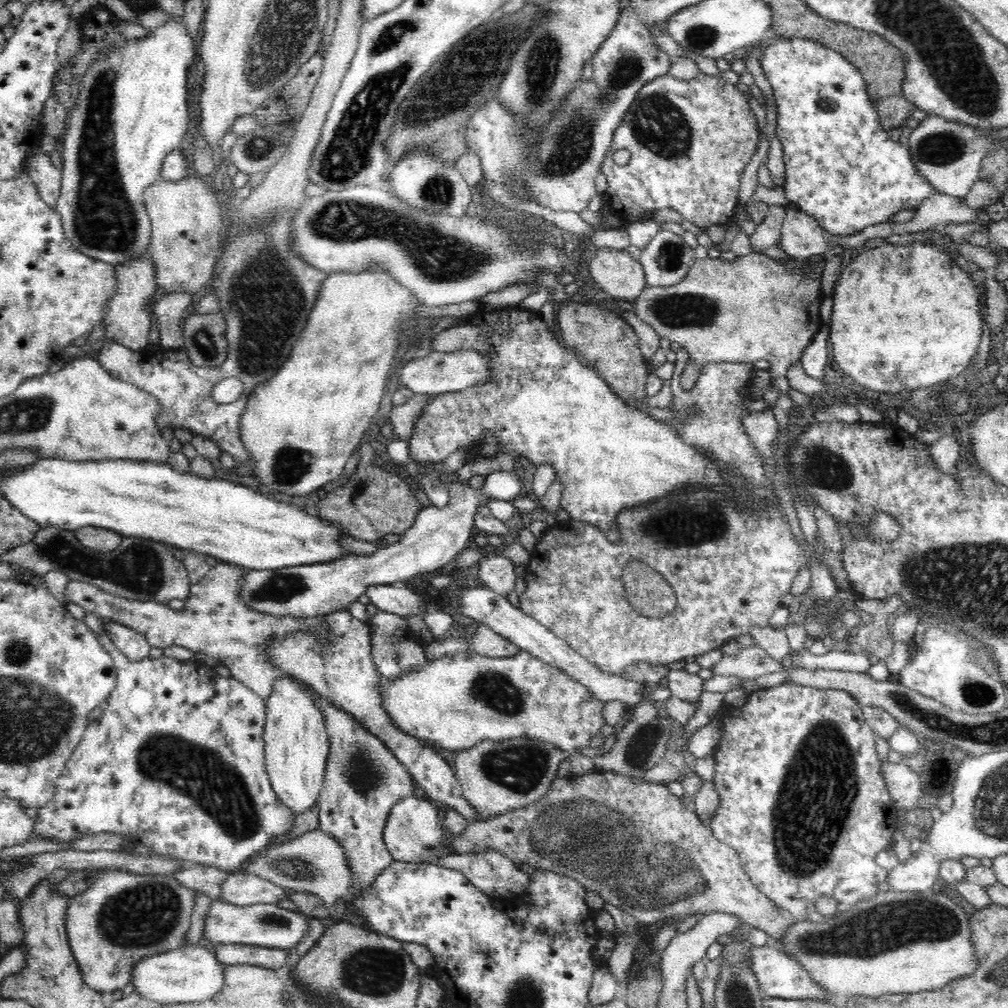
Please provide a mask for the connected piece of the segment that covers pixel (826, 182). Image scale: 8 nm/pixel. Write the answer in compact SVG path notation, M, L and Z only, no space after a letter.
M782 38L779 41L770 44L766 49L758 49L759 60L761 62L762 70L768 78L773 90L773 96L777 104L777 129L776 134L782 143L783 161L785 162L785 176L786 180L783 184L783 190L790 204L794 204L799 210L806 214L813 216L818 224L834 236L855 236L862 232L862 229L870 225L888 222L894 214L908 210L908 208L917 209L919 204L922 204L926 198L934 196L934 194L941 194L942 192L934 189L930 181L926 181L920 171L916 171L916 165L912 161L910 155L910 147L900 143L900 141L892 141L888 130L884 129L879 123L877 112L870 100L870 95L867 91L867 84L860 71L841 54L838 54L831 48L826 48L823 44L814 42L811 39L802 38Z

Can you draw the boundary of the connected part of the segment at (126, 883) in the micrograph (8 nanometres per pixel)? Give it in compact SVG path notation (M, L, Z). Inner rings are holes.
M102 870L102 872L100 872L100 876L98 876L98 878L90 884L90 888L86 888L82 894L72 897L72 900L70 900L70 906L68 906L68 910L66 910L66 918L64 918L69 945L72 954L78 963L78 968L82 973L84 982L86 982L90 988L93 988L93 990L98 993L114 993L116 990L122 991L124 986L128 986L128 984L132 982L132 972L134 972L134 966L136 966L142 958L152 956L152 954L160 954L162 952L173 951L177 948L183 947L184 942L186 942L186 934L188 934L188 930L190 930L191 926L194 897L194 889L182 886L175 878L170 878L168 875L138 875L129 873L126 870Z

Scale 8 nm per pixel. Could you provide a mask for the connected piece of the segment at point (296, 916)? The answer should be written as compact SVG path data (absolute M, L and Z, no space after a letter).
M218 900L212 902L203 930L203 934L213 945L256 945L282 950L296 948L298 942L302 942L302 938L306 936L306 932L308 932L308 917L304 913L282 908L278 903L236 906Z

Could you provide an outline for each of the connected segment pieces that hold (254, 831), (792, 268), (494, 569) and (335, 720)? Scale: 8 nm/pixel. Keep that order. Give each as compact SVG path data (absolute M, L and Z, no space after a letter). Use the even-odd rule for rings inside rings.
M98 635L97 639L99 643L102 645L102 648L105 648L114 659L114 664L117 668L117 684L116 688L111 692L110 698L107 700L106 704L102 707L102 714L96 720L92 721L91 724L88 726L86 733L83 736L83 740L81 744L76 748L74 755L70 758L68 764L66 764L66 768L64 768L64 772L62 772L62 776L57 783L57 792L52 800L41 808L40 813L41 817L39 821L34 821L34 833L42 833L42 838L44 840L52 840L54 842L64 842L75 839L76 837L81 836L90 836L90 835L98 835L104 834L104 832L109 832L109 834L115 834L116 836L123 836L124 838L129 838L131 840L130 843L132 844L145 844L149 847L156 856L166 856L172 857L174 859L180 860L192 860L196 862L200 866L210 866L216 867L218 869L222 869L223 871L232 871L235 870L242 862L248 860L250 856L256 854L256 852L261 851L263 848L266 848L278 835L285 835L294 824L294 819L296 818L296 814L293 814L289 808L283 806L278 802L276 797L276 793L272 789L271 783L269 782L269 775L265 767L265 741L263 740L263 735L265 732L265 713L266 707L264 707L264 700L262 697L258 696L252 689L248 688L242 681L236 680L232 677L222 677L218 675L214 668L205 666L204 664L200 663L199 661L193 660L177 660L176 658L166 657L162 655L157 659L152 659L149 656L143 658L139 661L130 661L130 659L126 658L126 656L120 653L120 649L116 647L112 639L108 635Z
M754 253L736 257L727 262L724 258L696 259L690 272L676 286L644 287L642 294L632 301L632 311L638 319L649 324L662 339L663 343L678 342L681 348L688 351L689 361L686 370L682 372L680 387L692 390L702 375L703 366L714 363L753 363L756 360L768 360L771 364L770 388L763 393L763 399L768 404L761 412L751 412L742 418L742 425L750 436L753 446L761 455L772 455L772 441L778 432L778 423L771 406L774 406L781 396L780 385L772 383L776 378L787 377L787 371L795 362L801 360L804 350L812 342L814 335L822 324L820 307L824 300L821 278L826 266L827 255L813 267L810 275L804 275L804 268L810 260L792 259L778 263L776 259L762 253Z
M493 553L483 558L478 567L478 576L483 584L502 596L508 596L514 591L514 586L519 579L516 578L514 563L504 555Z
M320 693L313 694L315 705L322 711L326 729L330 738L329 756L325 770L323 790L319 797L319 827L324 832L336 837L345 849L350 869L352 869L352 890L348 899L353 902L355 896L361 895L375 878L393 862L393 857L385 846L382 832L386 826L386 820L390 816L394 804L398 804L402 798L412 797L414 784L409 770L397 760L393 751L383 742L378 735L369 732L356 717L338 708Z

